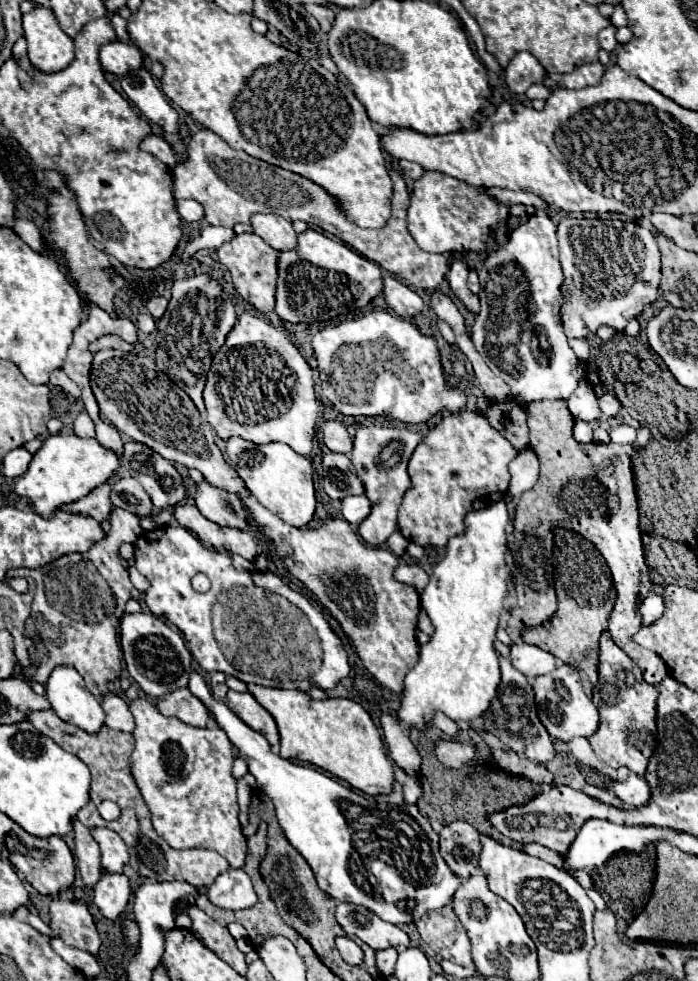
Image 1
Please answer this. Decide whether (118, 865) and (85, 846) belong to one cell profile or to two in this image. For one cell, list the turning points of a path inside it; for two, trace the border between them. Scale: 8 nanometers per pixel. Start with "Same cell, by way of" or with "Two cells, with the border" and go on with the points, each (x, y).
Two cells, with the border (91, 829), (92, 838), (94, 838), (94, 840), (98, 843), (98, 846), (100, 847), (103, 871)

